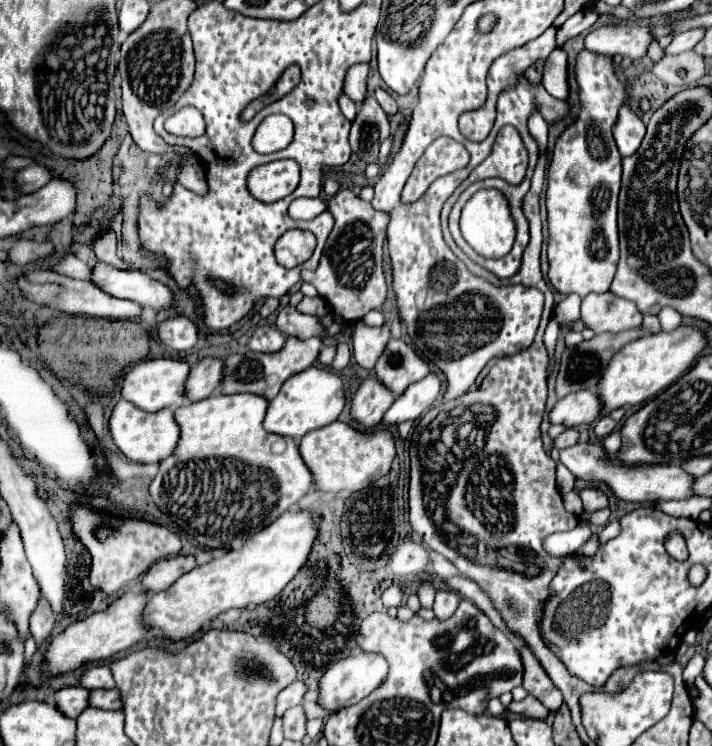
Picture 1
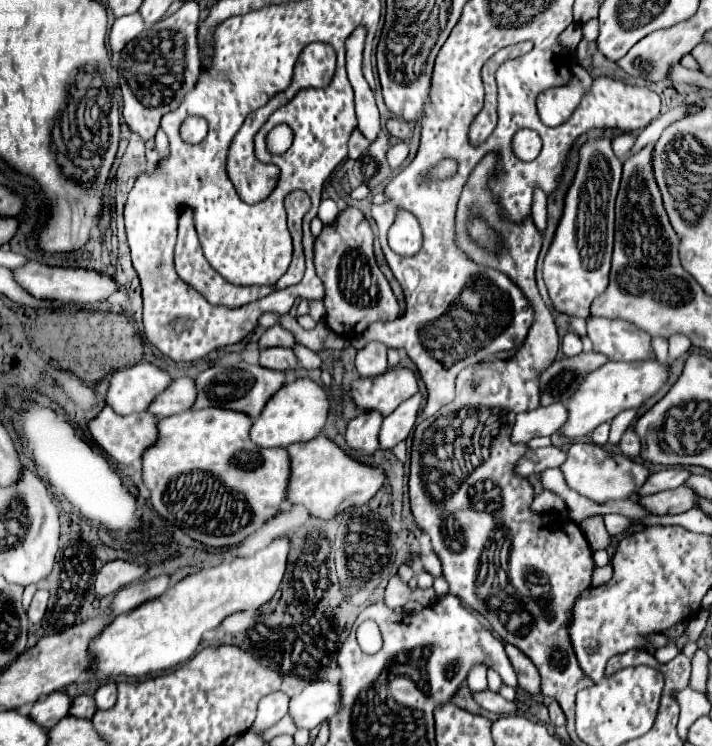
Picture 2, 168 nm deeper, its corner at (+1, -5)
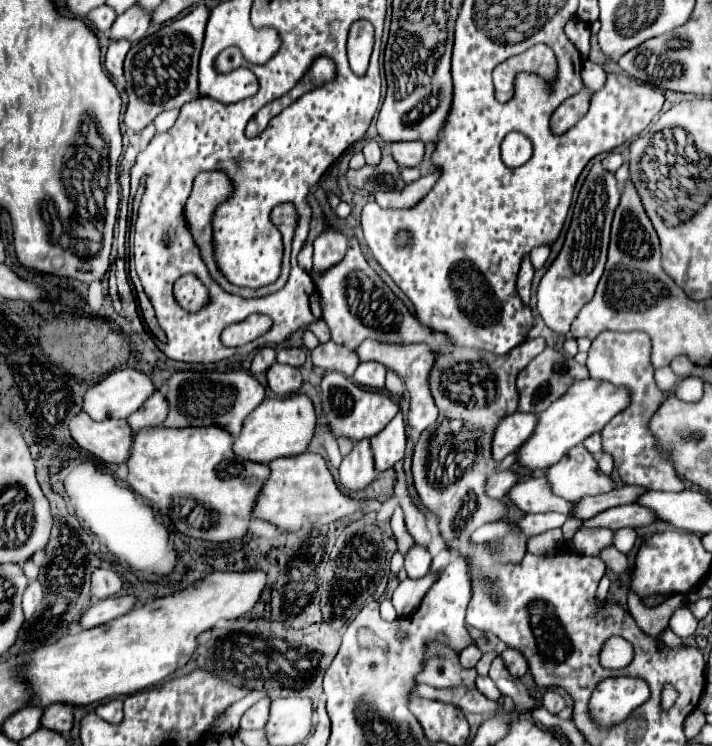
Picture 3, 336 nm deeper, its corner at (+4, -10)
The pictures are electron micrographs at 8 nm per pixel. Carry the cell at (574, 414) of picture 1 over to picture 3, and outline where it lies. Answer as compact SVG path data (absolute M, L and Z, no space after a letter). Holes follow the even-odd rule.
M511 414L499 422L493 438L493 458L503 460L507 454L519 450L535 432L537 414Z

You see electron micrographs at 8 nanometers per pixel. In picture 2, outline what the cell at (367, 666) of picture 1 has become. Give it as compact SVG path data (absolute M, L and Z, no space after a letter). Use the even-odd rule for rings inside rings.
M314 681L308 687L304 687L298 695L290 697L290 709L288 715L292 717L292 723L298 729L314 729L318 727L324 719L330 719L340 707L340 689L336 683L328 683L328 681Z

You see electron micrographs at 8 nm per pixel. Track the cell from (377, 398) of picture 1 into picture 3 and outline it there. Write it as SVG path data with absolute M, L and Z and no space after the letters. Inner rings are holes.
M369 438L353 444L353 450L343 458L339 466L339 482L345 490L361 490L377 476L375 460Z

